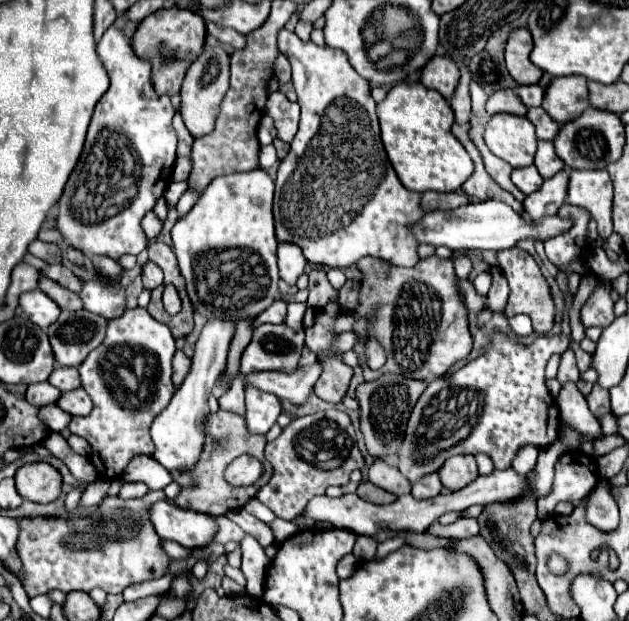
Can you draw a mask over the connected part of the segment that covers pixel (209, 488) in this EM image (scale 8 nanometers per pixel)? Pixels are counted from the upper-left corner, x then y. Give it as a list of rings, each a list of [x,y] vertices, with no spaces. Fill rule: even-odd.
[[[219,409],[217,413],[209,413],[209,419],[205,421],[205,443],[203,443],[203,451],[201,451],[199,461],[195,463],[195,467],[191,471],[181,471],[181,469],[171,471],[173,481],[183,487],[179,491],[179,495],[175,497],[175,505],[181,509],[193,509],[193,511],[209,513],[209,515],[225,515],[227,511],[241,509],[249,499],[253,499],[259,493],[259,489],[273,475],[273,467],[263,459],[265,445],[267,445],[265,435],[249,433],[245,417],[241,417],[237,413],[223,411],[223,409]],[[243,453],[257,457],[265,465],[265,475],[259,479],[259,483],[255,483],[255,489],[243,489],[243,487],[235,489],[223,477],[223,471],[227,469],[227,465]]]

